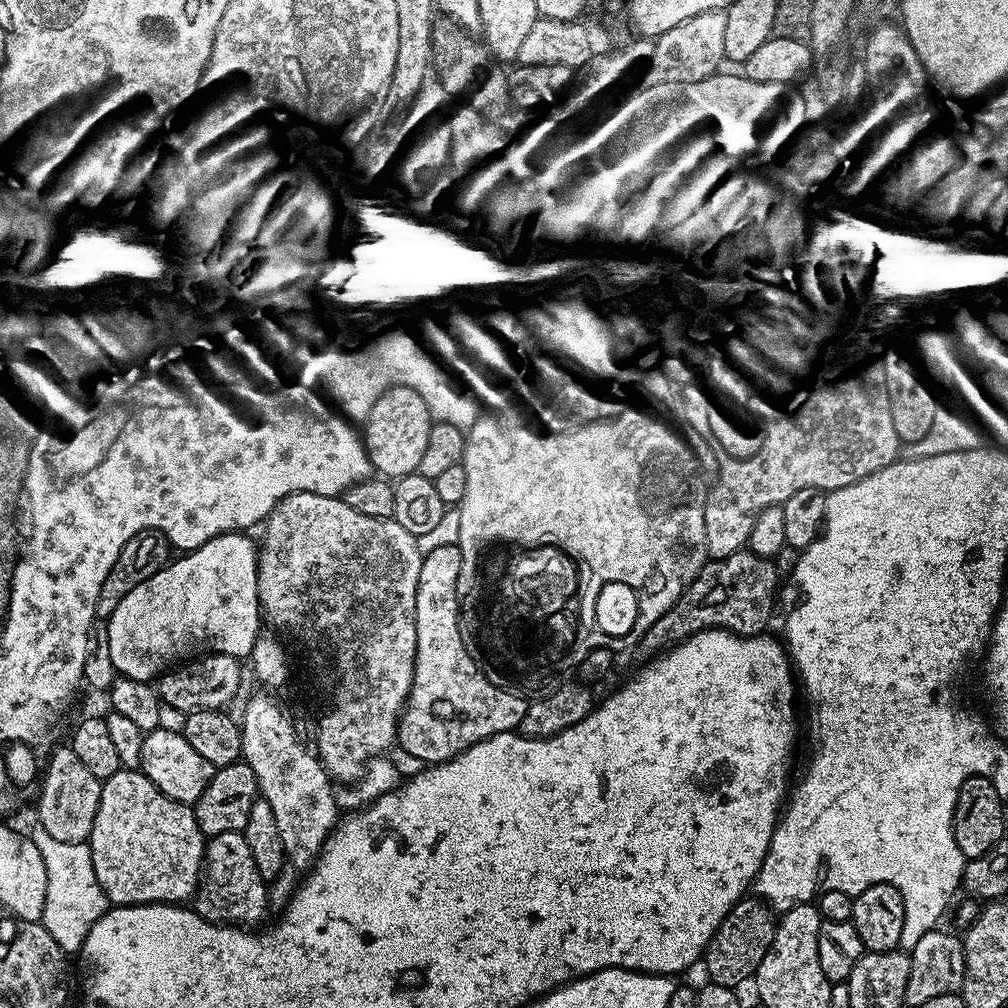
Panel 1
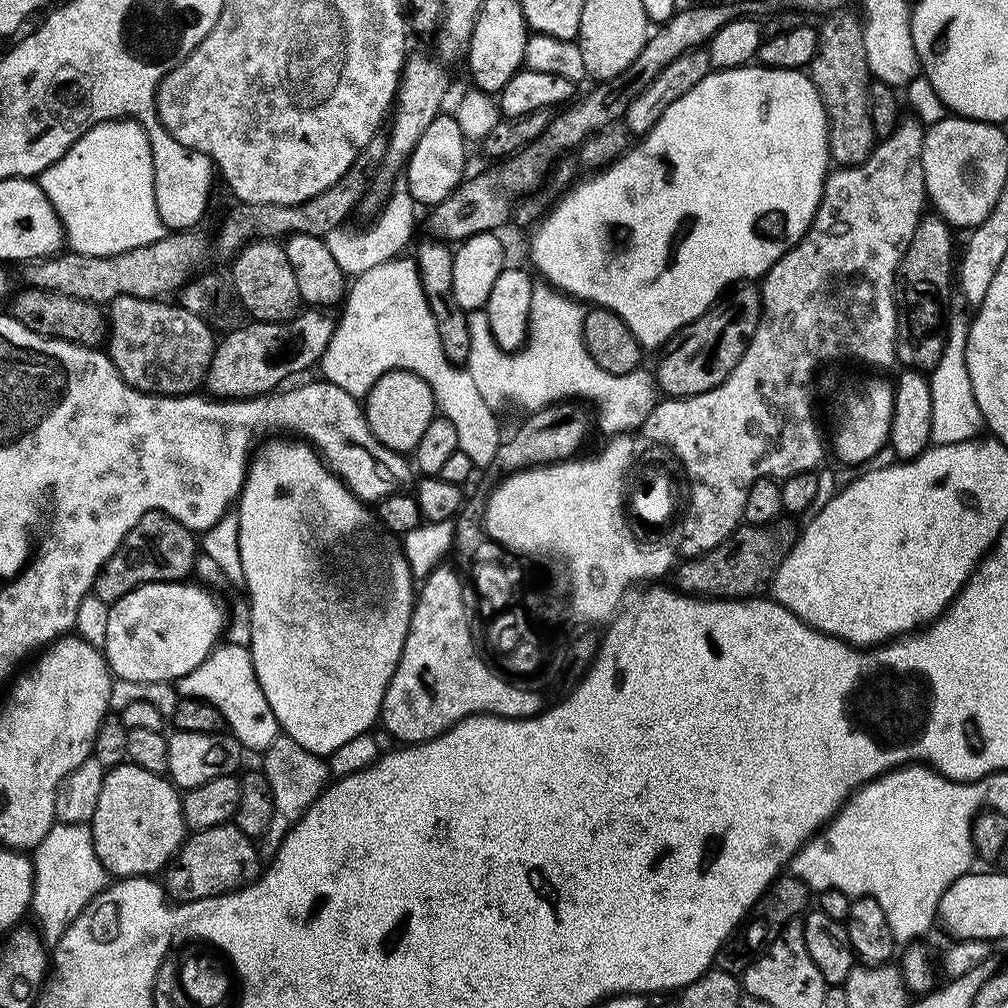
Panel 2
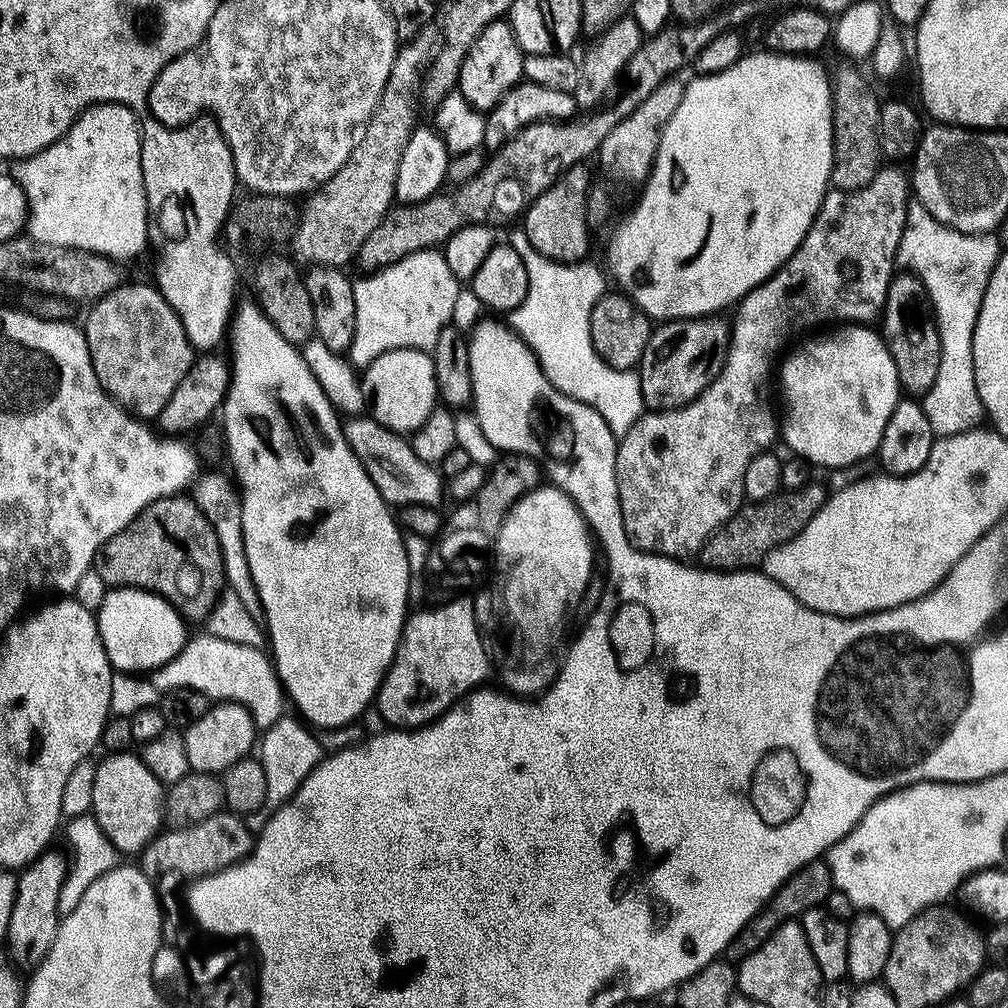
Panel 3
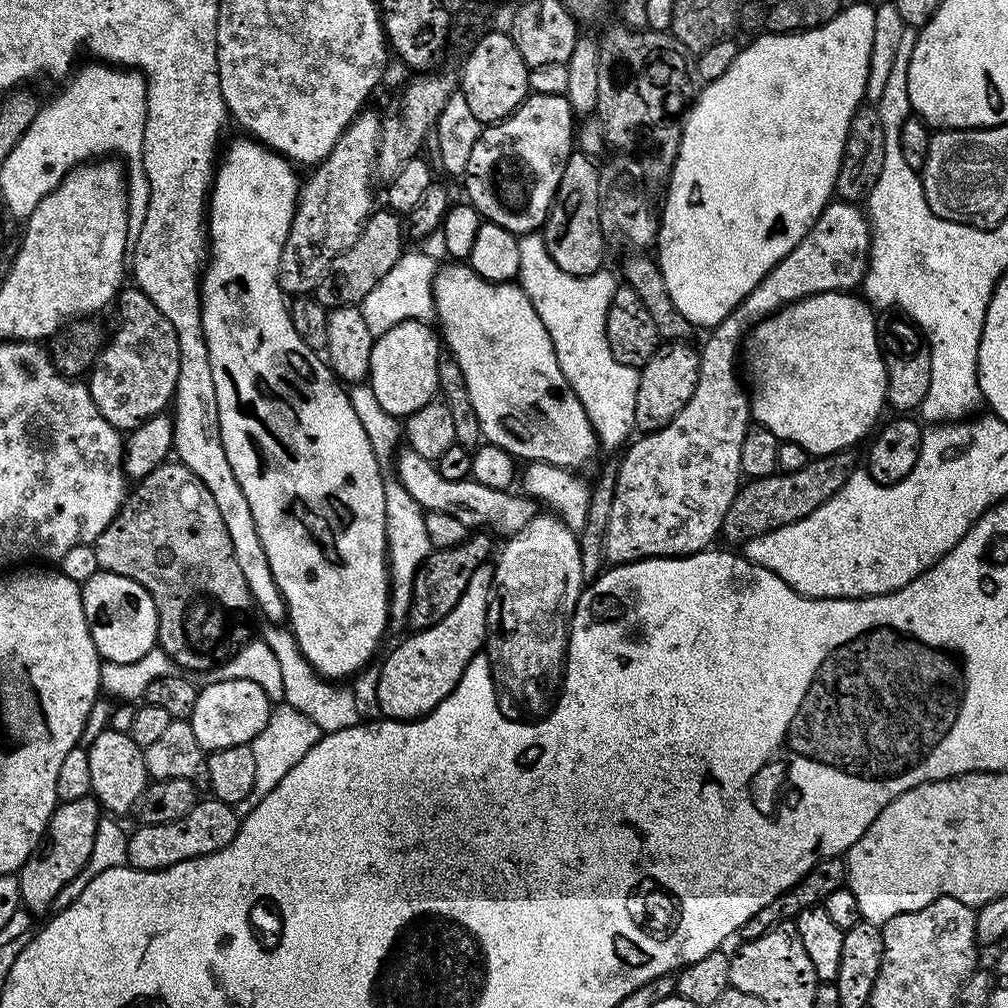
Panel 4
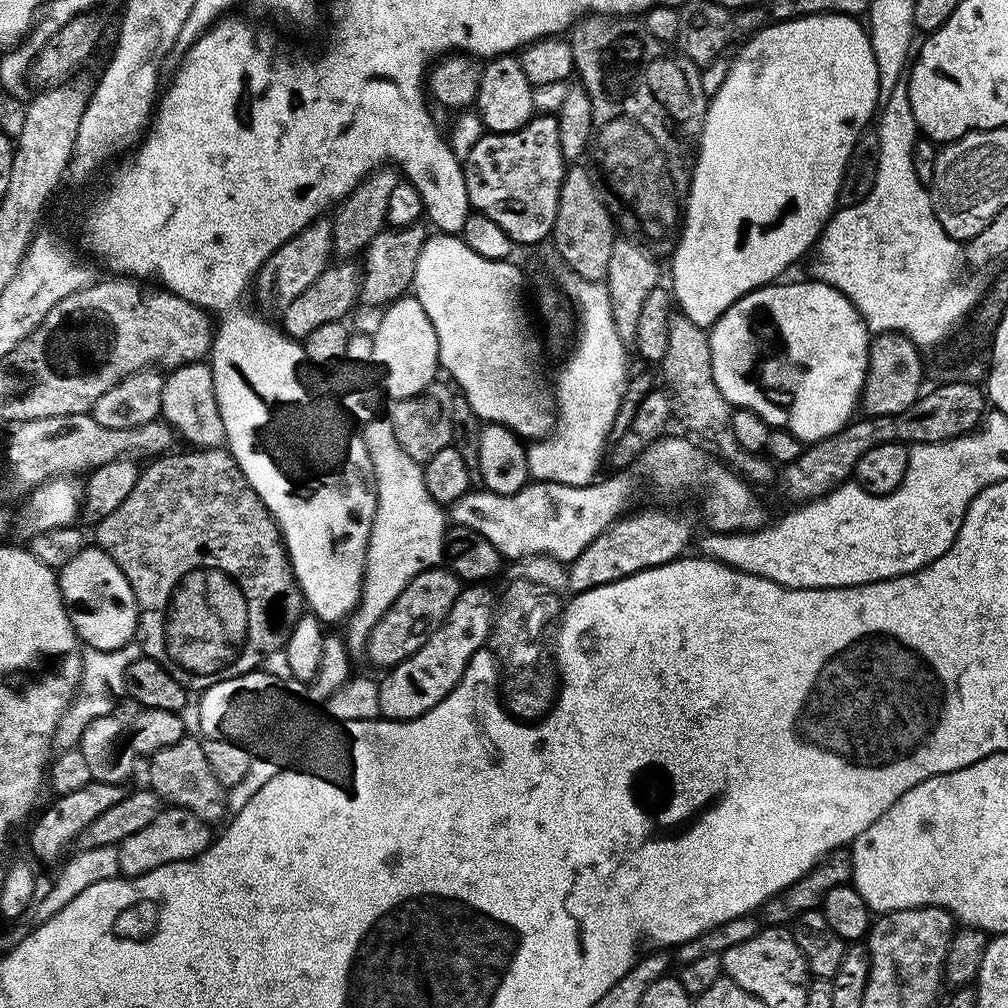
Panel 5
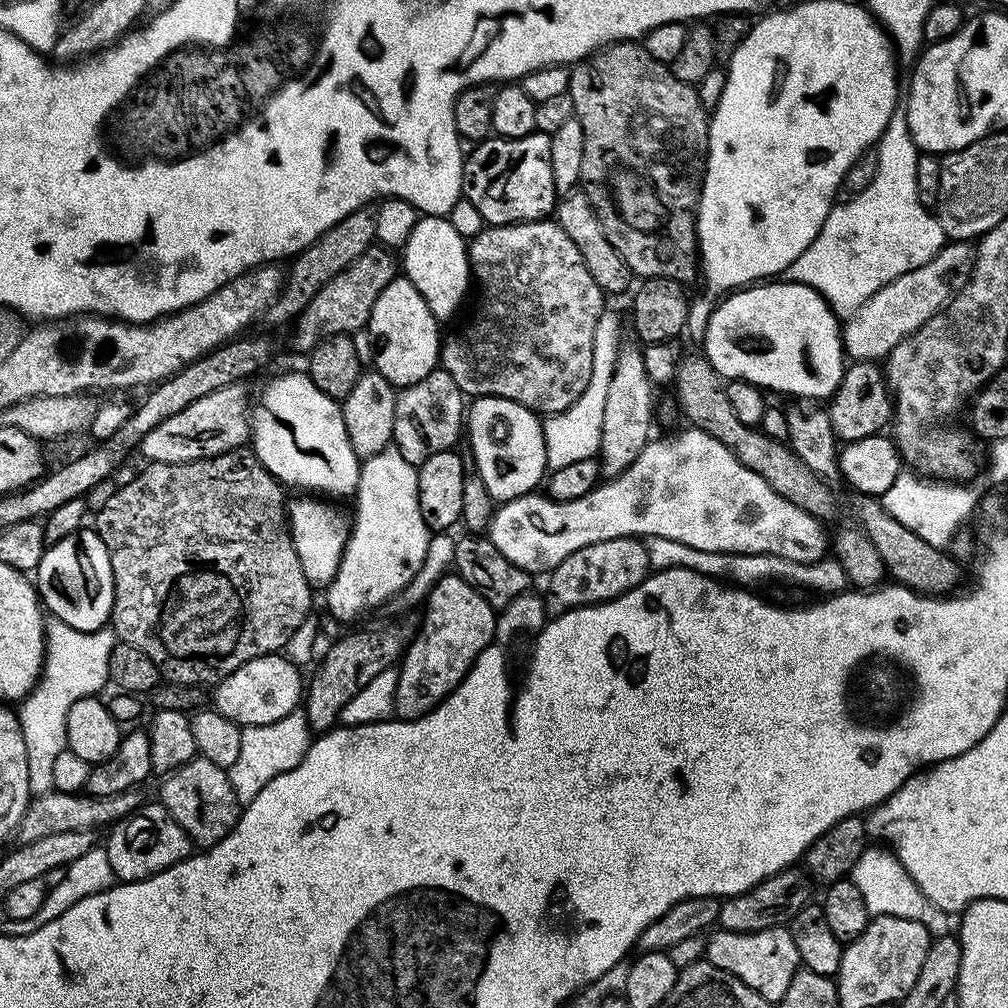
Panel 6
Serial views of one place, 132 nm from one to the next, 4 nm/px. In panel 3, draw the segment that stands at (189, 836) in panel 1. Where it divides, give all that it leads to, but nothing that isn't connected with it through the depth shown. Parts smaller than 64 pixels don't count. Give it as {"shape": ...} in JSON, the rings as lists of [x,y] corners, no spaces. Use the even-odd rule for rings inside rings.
{"shape":[[[131,751],[114,752],[97,763],[94,774],[94,802],[90,815],[102,826],[102,834],[110,838],[121,854],[139,854],[153,838],[160,835],[164,824],[165,785],[146,770],[139,755]]]}

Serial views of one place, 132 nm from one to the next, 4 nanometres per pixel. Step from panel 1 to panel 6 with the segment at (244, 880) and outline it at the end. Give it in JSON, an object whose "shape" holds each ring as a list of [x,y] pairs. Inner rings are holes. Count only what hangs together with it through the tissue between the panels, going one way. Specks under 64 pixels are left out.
{"shape":[[[159,802],[141,803],[129,816],[123,816],[115,824],[111,825],[106,841],[108,849],[108,861],[114,870],[117,881],[131,882],[133,880],[145,880],[170,866],[174,866],[179,860],[187,860],[193,851],[192,839],[174,822],[174,818],[165,810]]]}

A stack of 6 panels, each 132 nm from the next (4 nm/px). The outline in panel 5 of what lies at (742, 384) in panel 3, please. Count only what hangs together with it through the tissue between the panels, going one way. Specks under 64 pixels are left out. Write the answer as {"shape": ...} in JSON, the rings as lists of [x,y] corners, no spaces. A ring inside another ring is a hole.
{"shape":[[[644,508],[637,516],[625,515],[615,520],[605,532],[598,534],[578,558],[567,565],[568,588],[573,593],[585,592],[610,582],[618,582],[642,570],[657,568],[685,555],[684,547],[692,536],[692,528],[684,516],[671,516],[664,508]]]}

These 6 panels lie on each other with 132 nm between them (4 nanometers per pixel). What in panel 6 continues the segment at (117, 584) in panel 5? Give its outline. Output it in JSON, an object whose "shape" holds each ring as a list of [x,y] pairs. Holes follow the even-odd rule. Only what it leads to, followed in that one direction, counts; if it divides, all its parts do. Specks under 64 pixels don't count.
{"shape":[[[81,527],[79,531],[66,534],[60,541],[47,545],[34,570],[34,583],[43,607],[51,615],[53,612],[56,615],[53,617],[59,623],[79,632],[98,632],[111,621],[114,606],[114,574],[110,570],[110,554],[102,538],[91,527]]]}

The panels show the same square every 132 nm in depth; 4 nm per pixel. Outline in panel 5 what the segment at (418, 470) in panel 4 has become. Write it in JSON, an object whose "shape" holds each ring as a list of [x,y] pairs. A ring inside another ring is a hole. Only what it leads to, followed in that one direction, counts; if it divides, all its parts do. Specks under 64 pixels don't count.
{"shape":[[[620,470],[597,484],[529,482],[514,494],[469,490],[450,506],[453,525],[469,528],[495,546],[501,557],[520,562],[530,556],[570,562],[598,538],[615,520],[629,511],[640,488],[636,470]]]}

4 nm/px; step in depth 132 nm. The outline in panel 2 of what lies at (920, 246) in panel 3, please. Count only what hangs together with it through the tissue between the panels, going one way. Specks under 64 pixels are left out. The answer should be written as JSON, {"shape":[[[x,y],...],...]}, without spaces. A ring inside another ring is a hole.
{"shape":[[[956,316],[946,324],[946,339],[942,358],[928,376],[930,382],[931,417],[930,438],[932,444],[953,444],[975,440],[985,427],[982,410],[974,398],[974,386],[970,386],[970,370],[966,370],[966,341],[968,341],[967,319]]]}

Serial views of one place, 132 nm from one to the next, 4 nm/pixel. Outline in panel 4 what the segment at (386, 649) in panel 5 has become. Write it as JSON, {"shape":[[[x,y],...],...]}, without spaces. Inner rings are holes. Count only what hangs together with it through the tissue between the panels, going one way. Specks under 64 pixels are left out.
{"shape":[[[472,534],[463,544],[453,548],[438,548],[428,553],[412,583],[412,603],[406,612],[413,629],[429,628],[442,622],[442,618],[446,618],[446,614],[458,606],[458,598],[462,598],[466,590],[470,574],[474,574],[478,566],[489,563],[493,555],[491,538],[488,534]]]}

